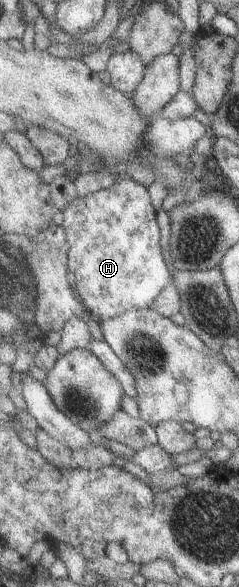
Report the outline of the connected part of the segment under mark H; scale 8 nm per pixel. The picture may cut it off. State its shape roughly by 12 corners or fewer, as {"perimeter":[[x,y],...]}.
{"perimeter":[[125,175],[63,211],[93,316],[169,286],[149,190]]}

